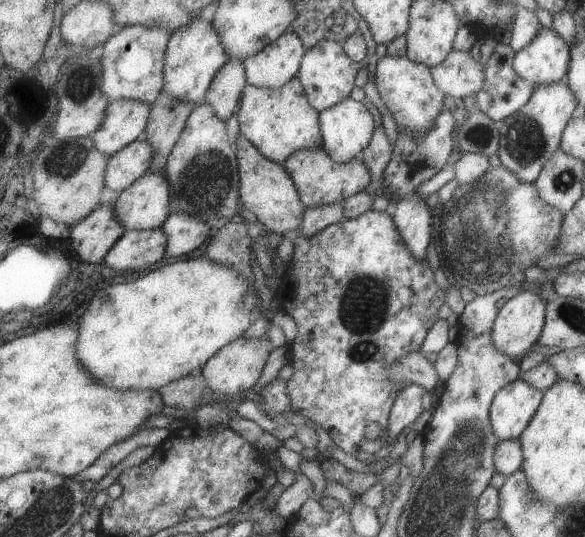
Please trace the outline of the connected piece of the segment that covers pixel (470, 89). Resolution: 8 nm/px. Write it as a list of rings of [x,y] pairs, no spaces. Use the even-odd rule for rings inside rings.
[[[452,50],[446,59],[430,68],[438,89],[445,95],[464,99],[483,88],[483,65],[475,60],[470,51]]]

